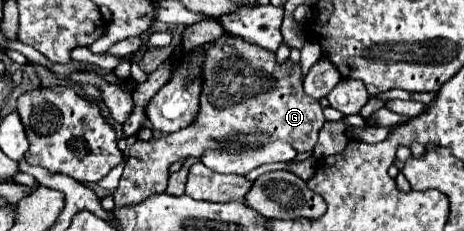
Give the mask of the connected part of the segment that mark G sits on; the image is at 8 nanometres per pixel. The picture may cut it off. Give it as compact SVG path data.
M222 34L218 40L214 40L214 46L210 46L210 54L206 54L206 62L202 62L202 98L200 98L200 110L198 118L194 122L174 134L162 134L160 138L154 138L150 142L136 140L126 158L124 174L120 178L120 186L112 192L114 208L122 206L134 206L138 202L144 202L152 194L160 194L166 190L166 182L170 176L170 164L180 158L200 158L206 148L212 150L226 150L226 152L238 152L246 146L260 146L262 142L270 140L284 140L294 146L298 152L308 152L314 148L318 140L318 132L324 126L324 114L322 106L316 98L310 98L302 90L300 80L300 66L290 66L288 62L278 66L276 56L268 50L262 50L260 46L246 44L236 38L228 38Z

